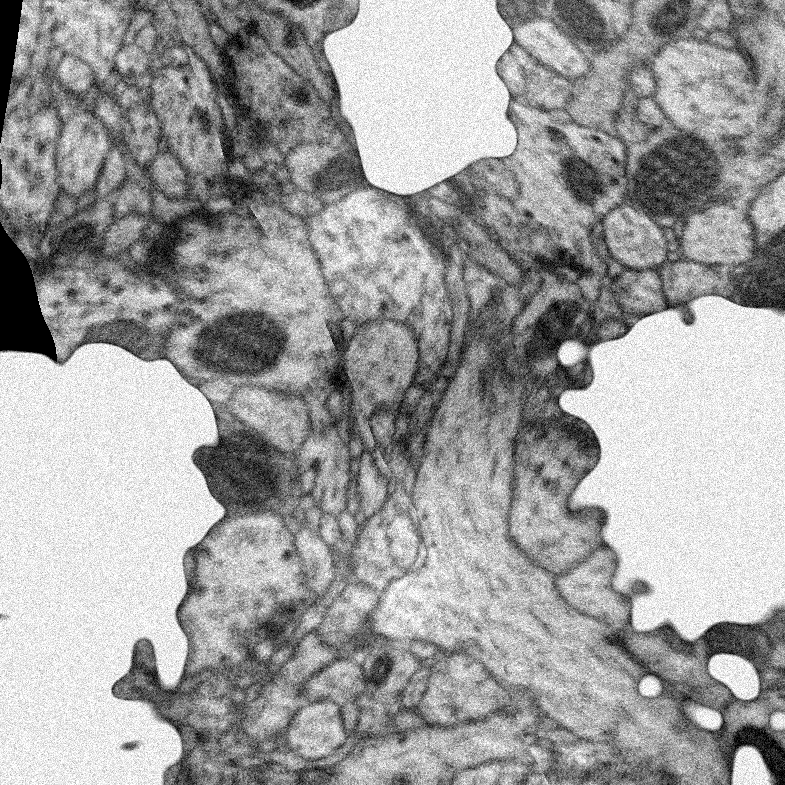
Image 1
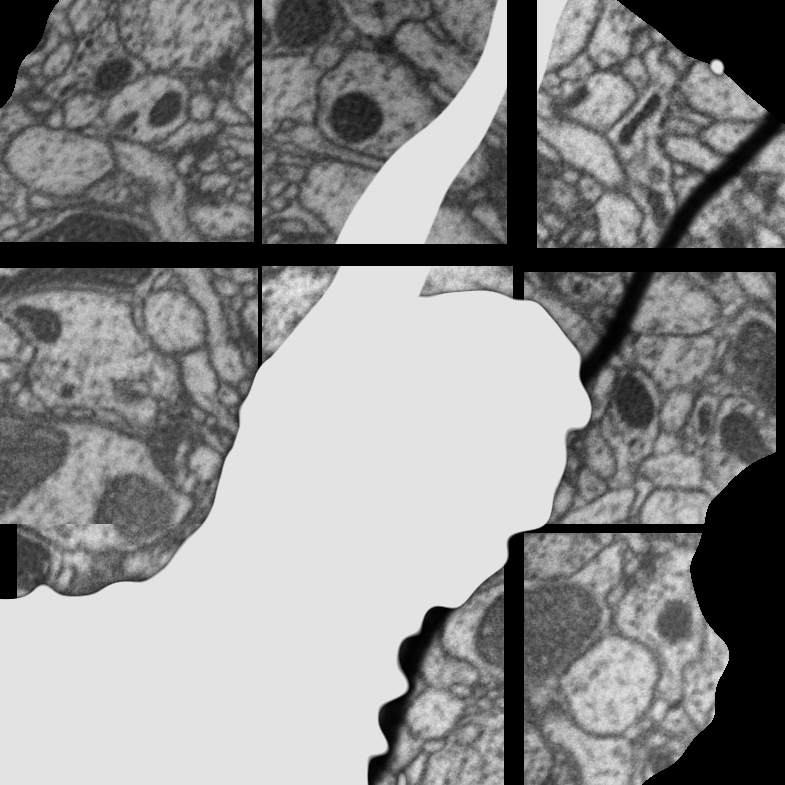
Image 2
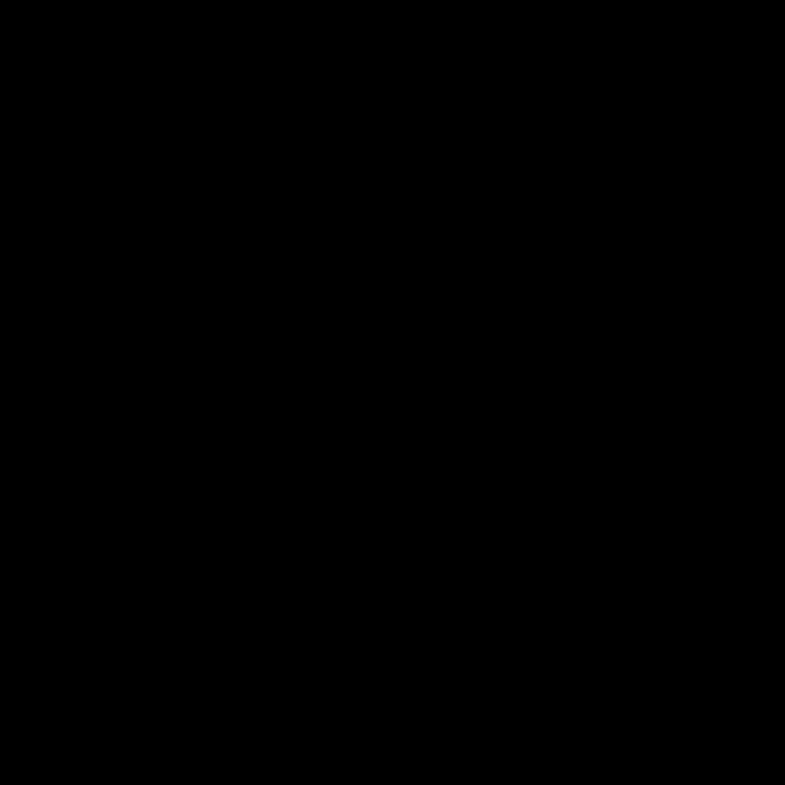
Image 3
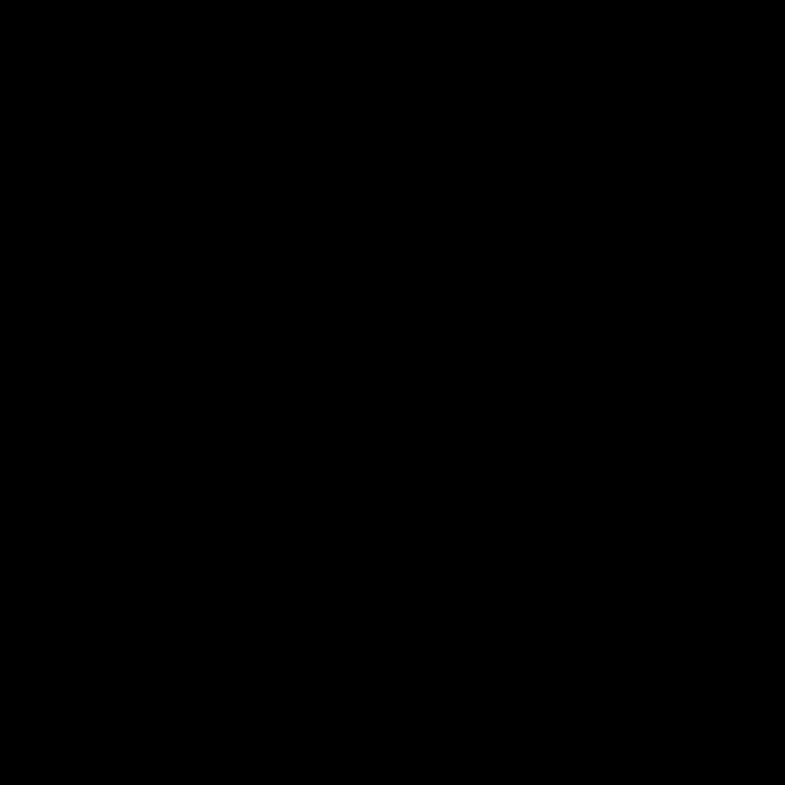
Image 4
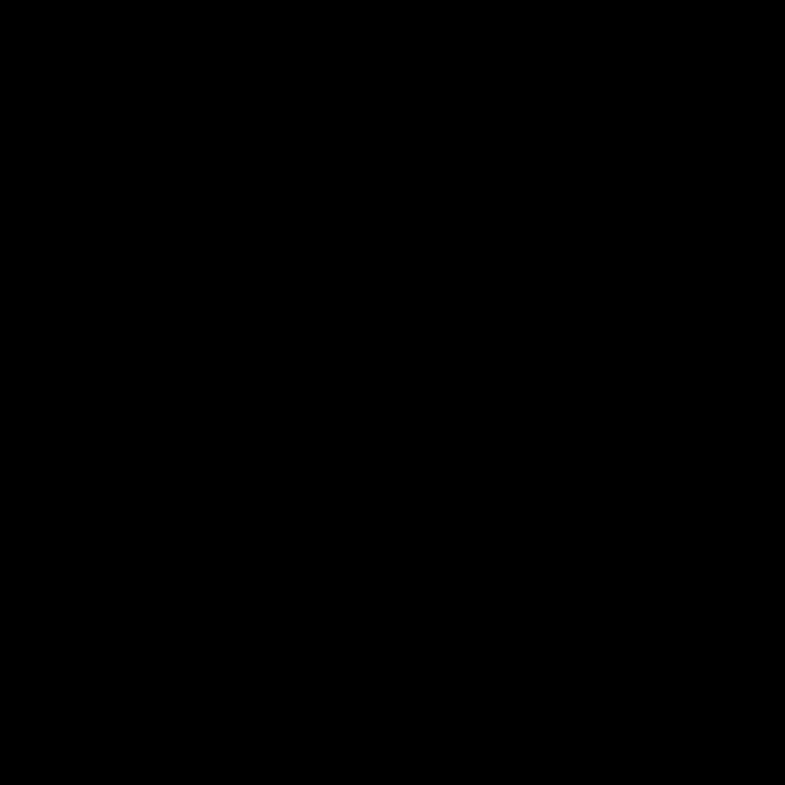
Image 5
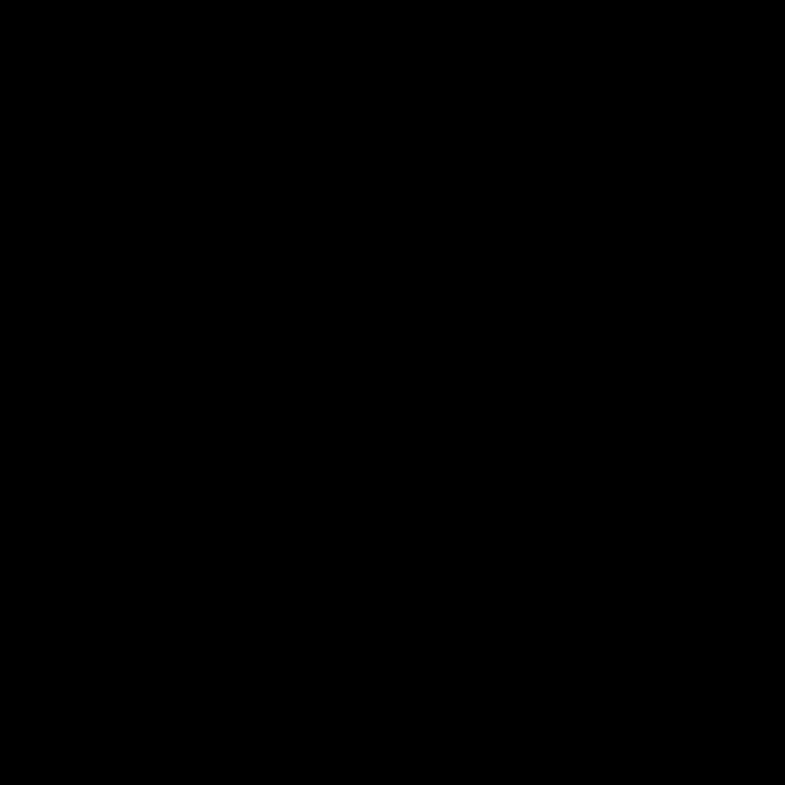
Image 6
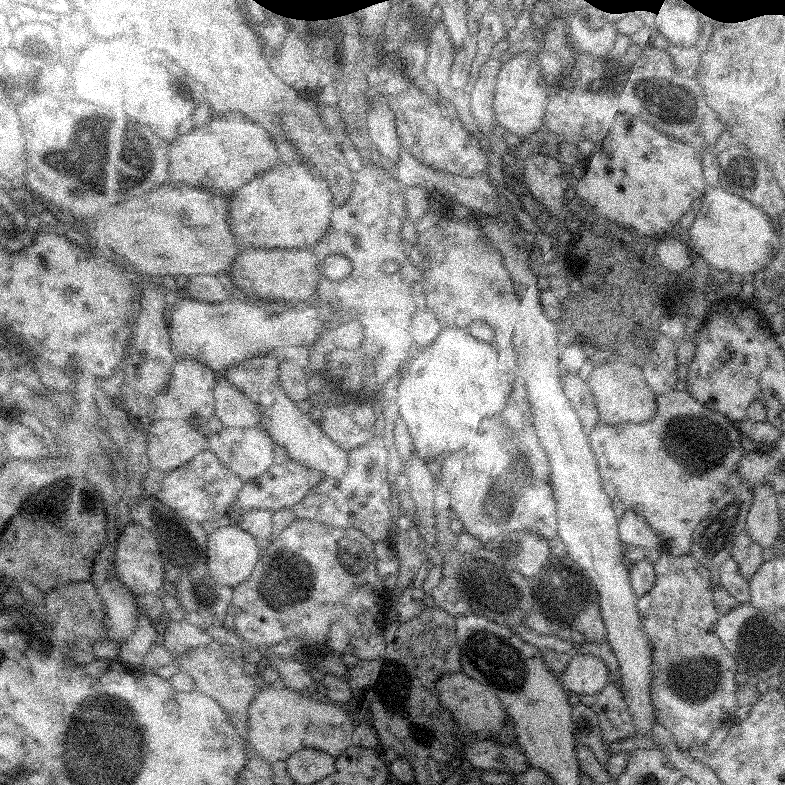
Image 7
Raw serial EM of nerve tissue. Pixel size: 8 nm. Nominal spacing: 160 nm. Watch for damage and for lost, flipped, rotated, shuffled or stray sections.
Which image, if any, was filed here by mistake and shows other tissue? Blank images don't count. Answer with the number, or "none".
2

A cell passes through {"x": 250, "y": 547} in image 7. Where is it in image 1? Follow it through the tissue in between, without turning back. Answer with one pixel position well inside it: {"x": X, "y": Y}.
{"x": 631, "y": 236}

